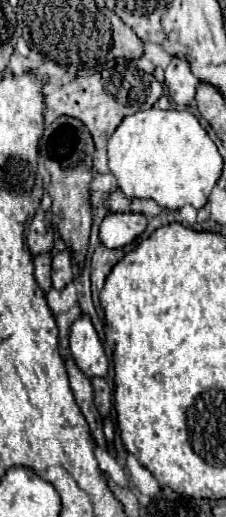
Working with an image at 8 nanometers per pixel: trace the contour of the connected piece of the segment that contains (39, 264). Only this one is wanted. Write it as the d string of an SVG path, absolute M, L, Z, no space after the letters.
M42 252L40 256L34 258L34 276L36 276L36 282L40 284L40 288L44 292L48 292L52 288L52 254L50 252Z

